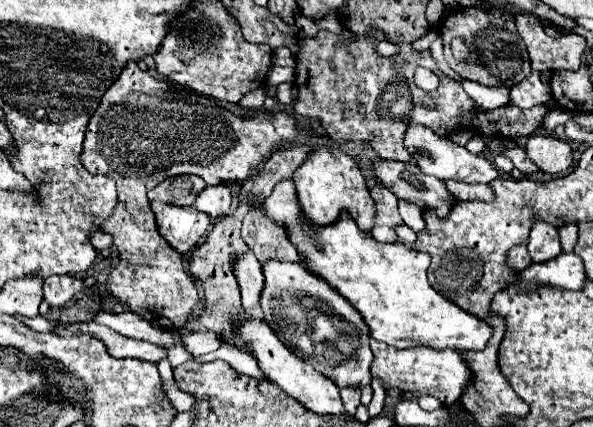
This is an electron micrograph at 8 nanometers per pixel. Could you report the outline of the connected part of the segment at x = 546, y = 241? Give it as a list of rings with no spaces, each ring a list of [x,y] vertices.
[[[533,219],[527,249],[535,263],[543,263],[557,257],[561,253],[557,227],[553,227],[551,223],[545,223],[543,219]]]

